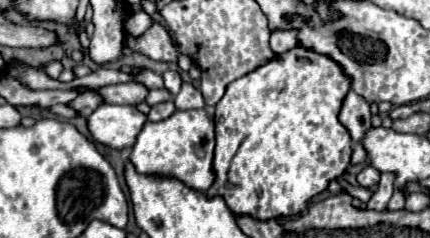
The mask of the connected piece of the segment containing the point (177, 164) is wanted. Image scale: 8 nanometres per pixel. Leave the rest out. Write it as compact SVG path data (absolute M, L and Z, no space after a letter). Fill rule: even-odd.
M205 109L175 111L169 119L151 123L147 121L143 131L137 137L137 143L131 153L131 163L137 173L169 175L181 179L185 185L197 191L207 191L213 181L213 149L215 149L215 119Z

